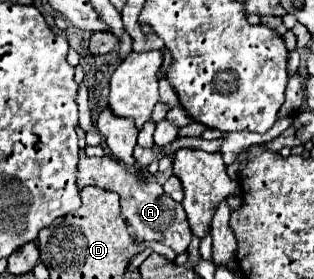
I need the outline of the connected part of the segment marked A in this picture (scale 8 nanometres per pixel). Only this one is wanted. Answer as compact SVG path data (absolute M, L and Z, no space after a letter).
M82 156L80 164L78 164L78 186L98 186L110 192L120 194L120 206L122 206L122 214L126 224L132 228L136 240L140 242L162 242L166 246L170 246L176 254L186 252L188 244L190 244L190 226L186 220L186 212L182 208L182 204L178 204L176 200L168 198L166 192L162 190L162 186L158 182L146 182L140 176L128 172L128 168L124 164L120 164L118 160L110 158L110 156L102 156L102 158L88 158Z

